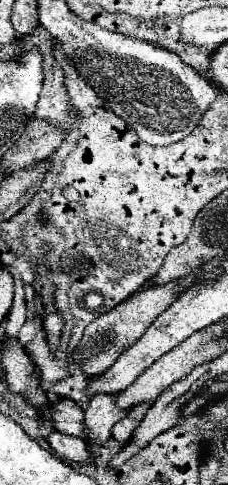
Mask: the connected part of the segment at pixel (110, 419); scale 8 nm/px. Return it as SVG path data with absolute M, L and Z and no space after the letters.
M97 395L89 401L83 421L89 447L103 447L111 439L113 425L127 415L127 411L115 407L115 397L117 395Z

